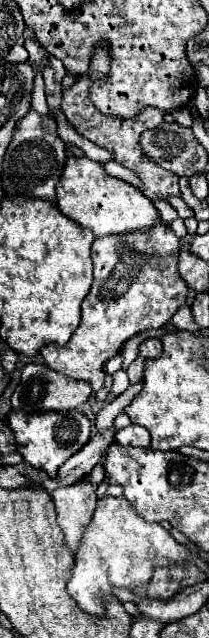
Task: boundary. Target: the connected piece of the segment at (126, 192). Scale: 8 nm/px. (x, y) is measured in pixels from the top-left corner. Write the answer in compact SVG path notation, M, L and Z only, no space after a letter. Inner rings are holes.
M67 157L67 165L57 187L57 207L61 213L77 225L91 229L97 237L147 231L161 221L155 205L139 189L107 175L101 163L91 161L89 157Z

